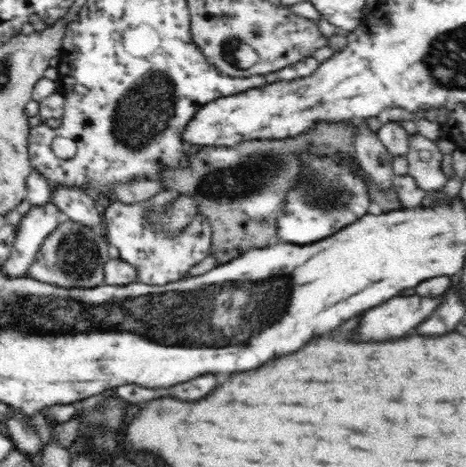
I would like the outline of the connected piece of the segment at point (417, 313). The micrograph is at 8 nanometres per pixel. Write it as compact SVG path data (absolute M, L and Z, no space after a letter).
M401 294L394 296L394 298L390 298L387 302L376 306L362 316L358 332L354 332L354 338L358 342L364 342L364 340L366 342L380 342L380 340L382 342L390 342L390 340L404 338L404 336L408 336L410 328L418 328L428 316L433 314L434 310L442 304L444 297L445 294L442 294L442 296L426 296L426 298L417 294L409 297Z

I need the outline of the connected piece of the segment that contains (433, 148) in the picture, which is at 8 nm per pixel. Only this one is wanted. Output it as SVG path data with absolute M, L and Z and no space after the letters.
M417 133L408 134L408 144L406 159L409 175L414 178L421 190L429 193L440 191L446 186L449 178L441 168L443 154L440 153L436 143Z

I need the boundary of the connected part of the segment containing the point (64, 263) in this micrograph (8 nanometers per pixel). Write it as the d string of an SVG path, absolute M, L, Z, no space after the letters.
M74 220L62 222L36 252L28 275L34 280L62 288L96 288L105 284L103 266L110 259L108 246L103 232L94 231L94 228L88 228Z

